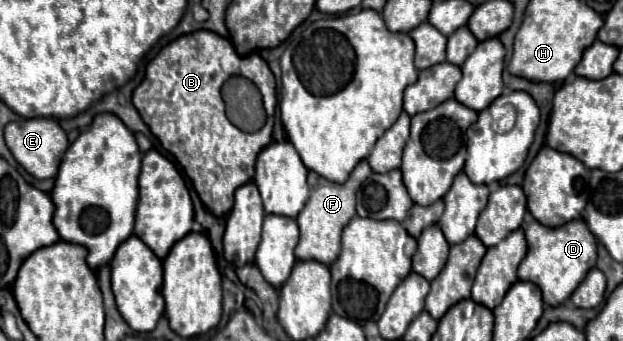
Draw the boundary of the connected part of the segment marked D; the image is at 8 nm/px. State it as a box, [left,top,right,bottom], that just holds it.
[519,220,597,306]

